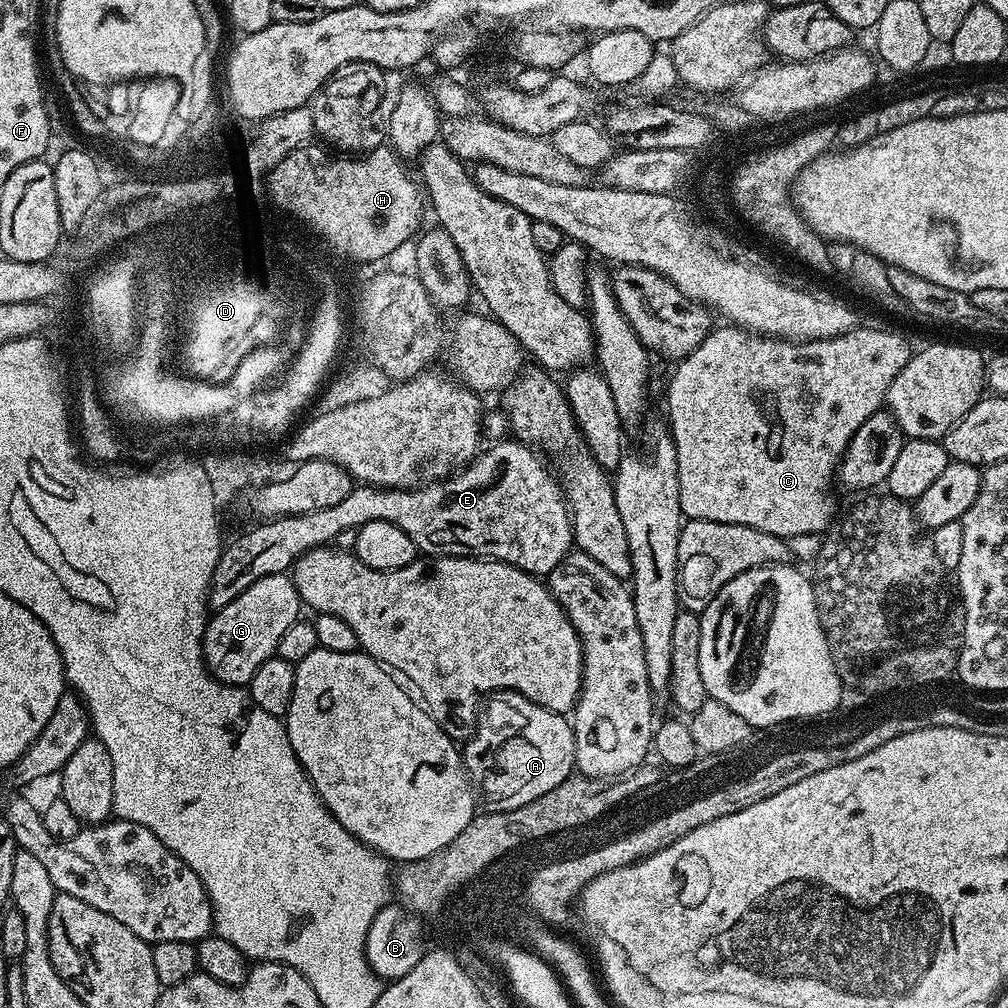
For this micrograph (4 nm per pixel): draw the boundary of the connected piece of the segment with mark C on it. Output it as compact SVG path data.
M739 326L713 327L708 337L675 365L672 377L668 380L668 420L672 423L670 435L676 447L678 462L678 486L680 487L680 510L688 520L709 520L710 522L726 522L738 526L750 526L762 530L766 534L774 534L785 538L792 536L812 536L815 532L827 533L837 519L836 500L828 493L832 484L832 476L837 475L840 461L844 459L844 451L854 434L866 418L885 407L888 392L893 382L902 374L908 361L914 355L914 348L908 345L904 336L896 332L887 332L884 328L851 328L846 334L826 338L825 340L780 340L777 336L761 336L759 332L750 332Z

